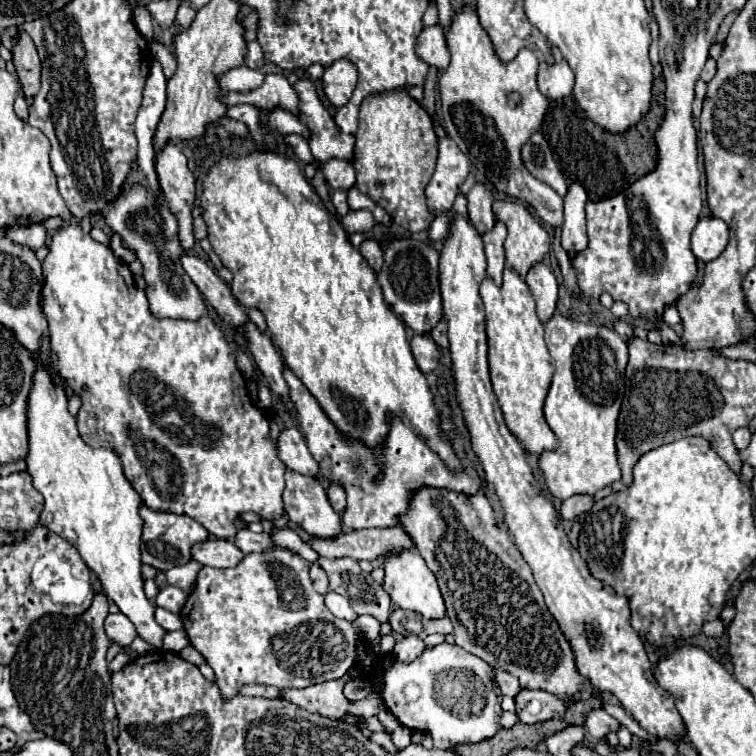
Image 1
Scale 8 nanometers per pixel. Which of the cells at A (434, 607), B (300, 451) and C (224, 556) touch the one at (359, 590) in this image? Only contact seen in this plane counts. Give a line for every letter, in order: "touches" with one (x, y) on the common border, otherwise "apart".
A: touches (388, 595)
B: apart
C: apart

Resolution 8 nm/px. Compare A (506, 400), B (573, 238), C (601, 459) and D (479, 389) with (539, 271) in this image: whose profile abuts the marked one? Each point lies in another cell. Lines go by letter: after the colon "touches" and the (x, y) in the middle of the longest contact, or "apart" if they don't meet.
A: touches (534, 301)
B: apart
C: touches (550, 317)
D: apart

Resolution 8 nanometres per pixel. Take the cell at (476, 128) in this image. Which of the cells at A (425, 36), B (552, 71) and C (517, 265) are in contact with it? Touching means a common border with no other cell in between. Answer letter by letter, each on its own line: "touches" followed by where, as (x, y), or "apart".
A: touches (447, 50)
B: touches (538, 87)
C: touches (518, 200)

